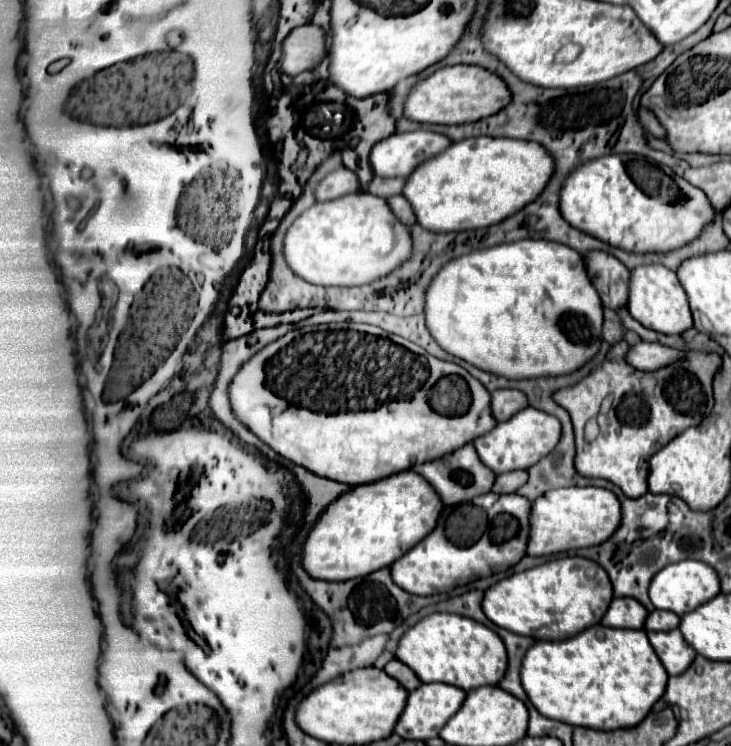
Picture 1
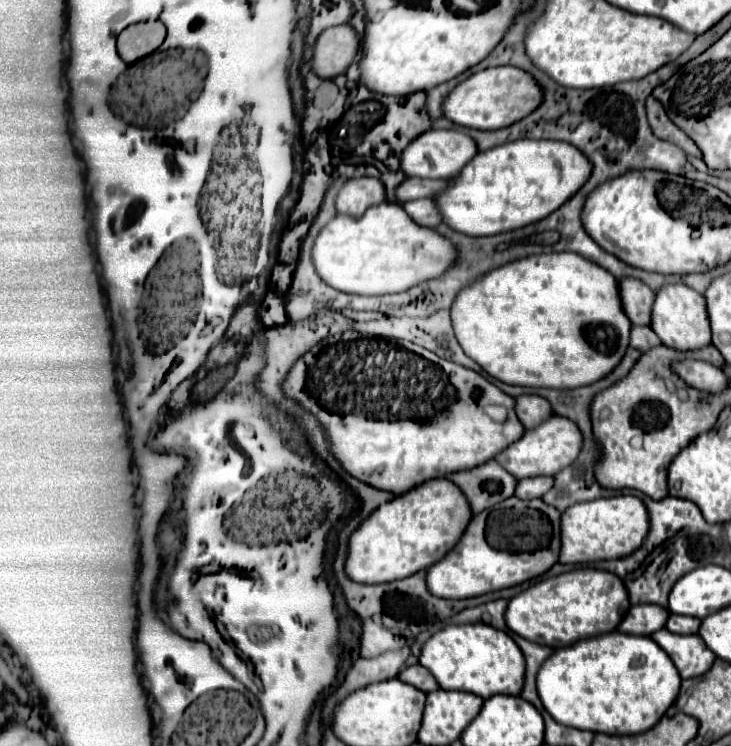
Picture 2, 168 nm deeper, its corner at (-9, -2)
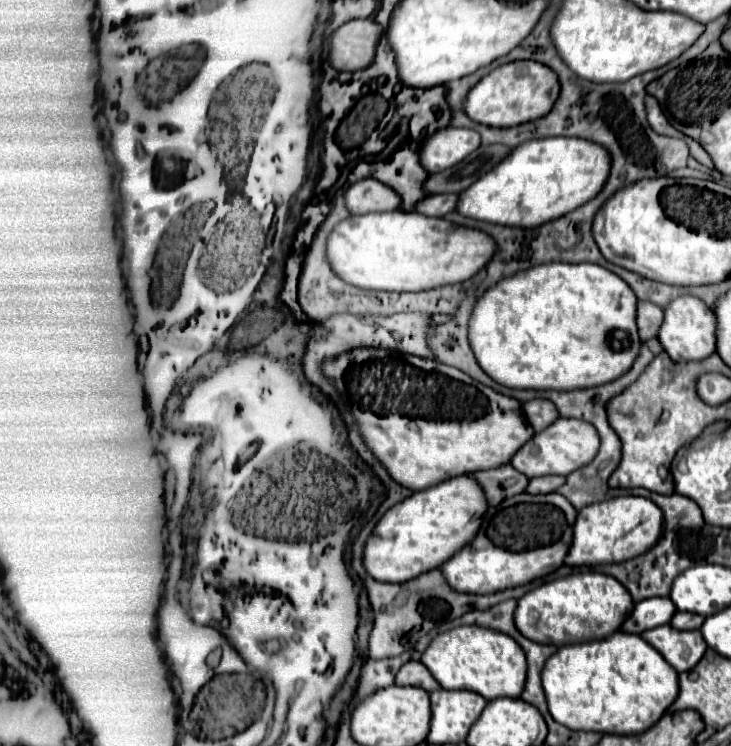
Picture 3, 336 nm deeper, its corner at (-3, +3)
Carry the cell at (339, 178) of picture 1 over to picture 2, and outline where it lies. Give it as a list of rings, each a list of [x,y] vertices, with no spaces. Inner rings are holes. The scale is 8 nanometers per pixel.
[[[360,177],[348,179],[338,197],[336,197],[336,211],[348,215],[362,215],[368,207],[384,201],[384,185],[374,177]]]

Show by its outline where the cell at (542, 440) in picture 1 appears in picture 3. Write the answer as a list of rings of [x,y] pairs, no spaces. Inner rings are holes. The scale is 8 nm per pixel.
[[[558,418],[552,426],[546,430],[534,434],[532,440],[528,440],[512,458],[512,466],[526,474],[528,478],[534,476],[548,476],[548,474],[564,474],[568,476],[570,472],[584,468],[590,464],[600,450],[600,436],[598,430],[584,422],[584,420],[574,420],[574,418]]]

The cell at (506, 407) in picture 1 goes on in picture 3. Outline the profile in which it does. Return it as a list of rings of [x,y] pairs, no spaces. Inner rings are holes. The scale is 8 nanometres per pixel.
[[[530,400],[524,406],[524,414],[528,418],[528,422],[532,424],[532,428],[536,432],[542,432],[544,428],[548,428],[552,422],[556,422],[560,418],[556,406],[550,400]]]

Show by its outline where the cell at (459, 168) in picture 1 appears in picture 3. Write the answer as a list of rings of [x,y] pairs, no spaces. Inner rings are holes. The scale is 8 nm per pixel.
[[[544,138],[520,144],[512,156],[500,162],[460,194],[458,212],[514,228],[542,226],[558,216],[590,202],[610,176],[610,154],[604,146],[582,138]]]

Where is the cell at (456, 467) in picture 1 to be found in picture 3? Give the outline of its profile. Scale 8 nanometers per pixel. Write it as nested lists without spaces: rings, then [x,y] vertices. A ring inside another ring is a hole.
[[[510,464],[494,468],[494,470],[474,472],[470,476],[474,476],[480,482],[490,506],[498,506],[504,498],[512,498],[516,494],[522,494],[530,482],[528,476],[520,474]]]

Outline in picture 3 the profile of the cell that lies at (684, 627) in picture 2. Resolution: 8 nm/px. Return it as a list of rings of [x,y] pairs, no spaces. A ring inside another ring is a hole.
[[[676,612],[674,618],[670,620],[670,624],[678,630],[698,630],[702,622],[704,622],[704,616],[692,614],[692,612]]]

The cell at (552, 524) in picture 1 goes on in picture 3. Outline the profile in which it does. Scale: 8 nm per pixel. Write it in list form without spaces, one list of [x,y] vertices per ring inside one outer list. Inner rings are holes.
[[[620,496],[590,504],[578,512],[574,526],[574,542],[566,556],[568,566],[598,566],[612,562],[626,562],[650,550],[662,536],[664,516],[652,500],[640,496]]]

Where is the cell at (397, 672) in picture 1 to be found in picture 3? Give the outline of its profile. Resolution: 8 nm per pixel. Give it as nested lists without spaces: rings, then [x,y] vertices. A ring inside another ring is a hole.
[[[414,660],[402,666],[402,670],[396,674],[396,684],[398,686],[418,686],[418,688],[424,688],[426,692],[440,690],[440,684],[434,680],[428,668],[422,662],[414,662]]]

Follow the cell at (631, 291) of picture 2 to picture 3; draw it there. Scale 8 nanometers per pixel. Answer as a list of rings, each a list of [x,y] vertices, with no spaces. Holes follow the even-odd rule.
[[[638,302],[638,332],[642,340],[650,340],[658,336],[658,330],[662,326],[664,310],[660,306],[654,306],[650,302]]]

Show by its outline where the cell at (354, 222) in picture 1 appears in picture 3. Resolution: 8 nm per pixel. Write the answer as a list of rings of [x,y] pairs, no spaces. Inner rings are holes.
[[[418,212],[350,216],[328,238],[328,262],[348,284],[366,290],[418,292],[474,278],[496,254],[496,242],[482,230]]]

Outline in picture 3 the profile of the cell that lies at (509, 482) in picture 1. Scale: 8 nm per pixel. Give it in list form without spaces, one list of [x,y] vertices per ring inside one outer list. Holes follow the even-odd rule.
[[[566,476],[532,478],[530,486],[526,488],[526,492],[530,492],[530,494],[550,494],[550,492],[556,492],[564,482],[566,482]]]

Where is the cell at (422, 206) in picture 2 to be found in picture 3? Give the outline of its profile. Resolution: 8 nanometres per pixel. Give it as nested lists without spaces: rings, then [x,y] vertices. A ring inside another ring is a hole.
[[[432,194],[416,206],[416,212],[424,216],[446,216],[448,212],[456,210],[458,196],[460,194]]]

